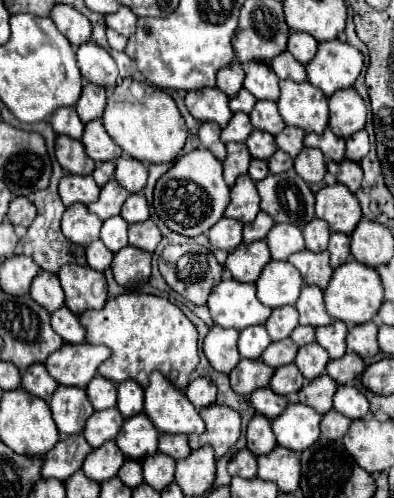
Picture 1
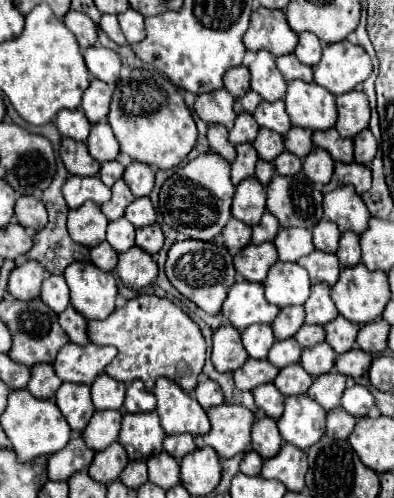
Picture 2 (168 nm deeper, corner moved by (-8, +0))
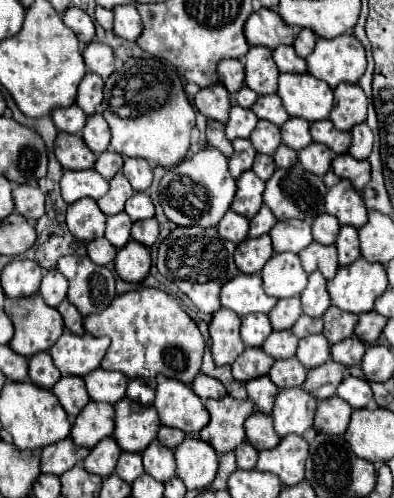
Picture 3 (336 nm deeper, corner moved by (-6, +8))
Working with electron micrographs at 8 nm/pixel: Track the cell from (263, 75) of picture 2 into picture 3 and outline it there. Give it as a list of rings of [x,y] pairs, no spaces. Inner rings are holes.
[[[252,46],[244,56],[246,66],[246,86],[258,95],[274,93],[278,88],[278,68],[272,60],[270,48]]]

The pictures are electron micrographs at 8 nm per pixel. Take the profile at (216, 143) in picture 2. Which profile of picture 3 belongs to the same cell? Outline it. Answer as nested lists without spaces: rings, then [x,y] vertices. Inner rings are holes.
[[[208,120],[206,138],[208,138],[208,146],[220,150],[226,158],[232,156],[232,144],[230,144],[230,140],[226,140],[224,124],[220,124],[220,122],[216,122],[216,120]]]

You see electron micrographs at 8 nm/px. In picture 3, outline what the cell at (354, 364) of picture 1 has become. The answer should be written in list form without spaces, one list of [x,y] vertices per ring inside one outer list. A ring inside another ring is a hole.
[[[350,336],[338,344],[332,344],[332,348],[330,348],[332,360],[340,362],[344,366],[360,366],[364,352],[366,352],[366,346],[356,336]]]

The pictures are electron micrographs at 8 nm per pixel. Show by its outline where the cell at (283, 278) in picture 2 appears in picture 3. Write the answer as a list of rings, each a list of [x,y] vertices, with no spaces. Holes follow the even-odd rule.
[[[282,252],[274,254],[262,268],[262,280],[266,294],[274,298],[300,296],[308,284],[308,274],[304,272],[298,254]]]

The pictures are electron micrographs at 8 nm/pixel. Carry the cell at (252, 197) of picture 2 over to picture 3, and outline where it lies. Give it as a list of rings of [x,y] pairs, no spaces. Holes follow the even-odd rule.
[[[246,170],[238,178],[238,192],[230,208],[246,218],[254,218],[256,212],[262,208],[262,192],[264,182],[252,170]]]

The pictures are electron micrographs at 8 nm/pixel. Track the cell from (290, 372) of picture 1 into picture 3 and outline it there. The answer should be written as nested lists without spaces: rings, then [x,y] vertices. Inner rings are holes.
[[[286,358],[286,360],[276,360],[274,366],[270,368],[268,376],[270,380],[278,386],[278,388],[294,388],[294,386],[302,386],[302,382],[306,380],[308,368],[298,362],[296,358]]]

